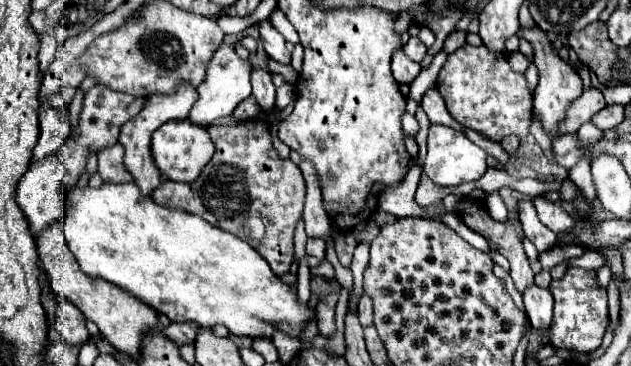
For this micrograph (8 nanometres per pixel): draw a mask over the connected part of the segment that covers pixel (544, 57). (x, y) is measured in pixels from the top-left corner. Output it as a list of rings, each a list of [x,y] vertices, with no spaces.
[[[521,26],[519,34],[521,34],[521,38],[525,38],[533,46],[533,64],[539,70],[539,84],[537,84],[537,88],[533,92],[533,104],[535,104],[533,112],[541,118],[543,128],[549,134],[549,138],[555,140],[555,138],[559,138],[557,126],[559,126],[561,118],[565,118],[565,110],[571,106],[571,102],[575,98],[579,98],[583,94],[581,76],[577,72],[577,68],[573,68],[571,64],[567,64],[567,62],[561,60],[561,56],[553,50],[551,40],[547,38],[547,34],[539,26],[533,26],[533,28]]]

